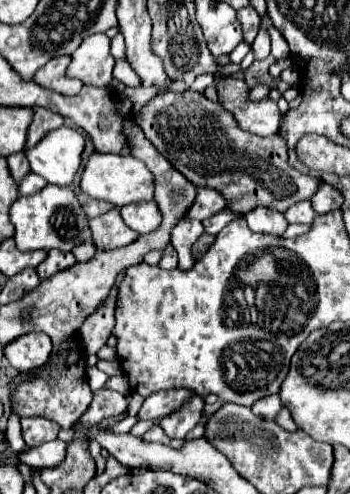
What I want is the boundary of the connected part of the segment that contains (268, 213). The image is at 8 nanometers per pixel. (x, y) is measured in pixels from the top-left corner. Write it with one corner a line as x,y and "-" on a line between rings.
256,207
246,213
246,223
254,233
268,233
268,235
282,235
288,227
288,221
282,213
266,207

